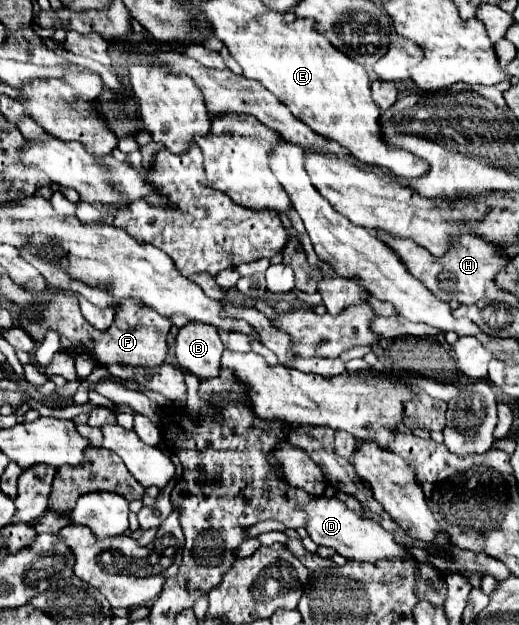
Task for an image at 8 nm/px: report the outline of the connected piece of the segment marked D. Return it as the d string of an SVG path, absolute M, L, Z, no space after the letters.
M320 497L314 503L308 503L304 507L306 517L308 517L308 535L310 539L320 545L320 547L330 547L336 553L344 555L346 559L352 561L368 561L368 563L376 563L380 559L412 559L408 555L408 551L400 545L396 545L396 541L392 539L392 533L388 533L386 529L382 529L376 521L368 519L368 517L360 517L354 511L346 509L344 503L340 503L338 499L324 499Z

